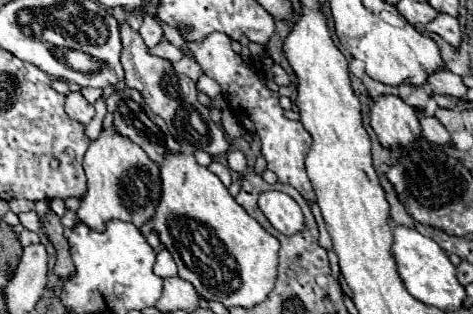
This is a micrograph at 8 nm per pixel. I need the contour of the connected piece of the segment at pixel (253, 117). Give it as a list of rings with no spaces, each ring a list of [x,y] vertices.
[[[214,31],[202,41],[186,41],[186,47],[200,63],[202,71],[220,83],[222,95],[242,127],[248,133],[252,129],[252,135],[260,139],[260,155],[266,159],[266,167],[278,175],[280,183],[290,183],[302,197],[306,197],[308,201],[316,201],[312,183],[304,167],[304,159],[310,149],[310,133],[306,133],[300,121],[292,121],[284,115],[284,109],[280,107],[280,95],[266,87],[264,73],[258,67],[244,63],[244,59],[232,51],[230,37],[226,33]]]

